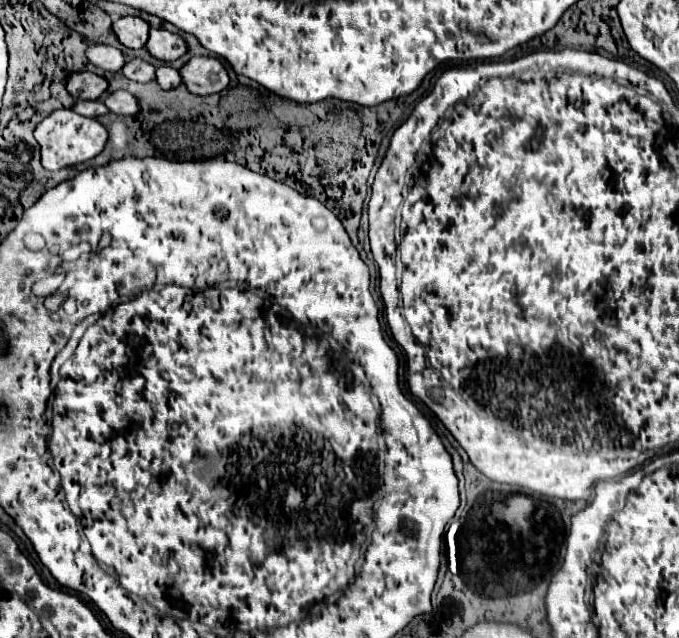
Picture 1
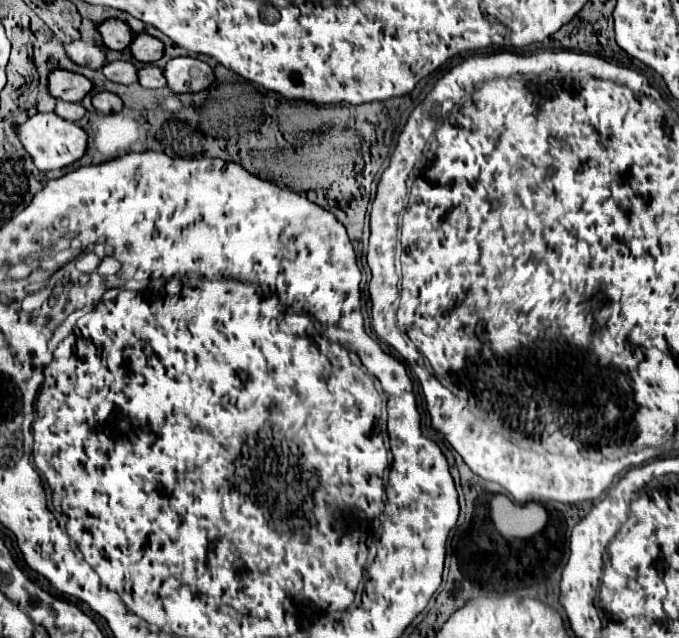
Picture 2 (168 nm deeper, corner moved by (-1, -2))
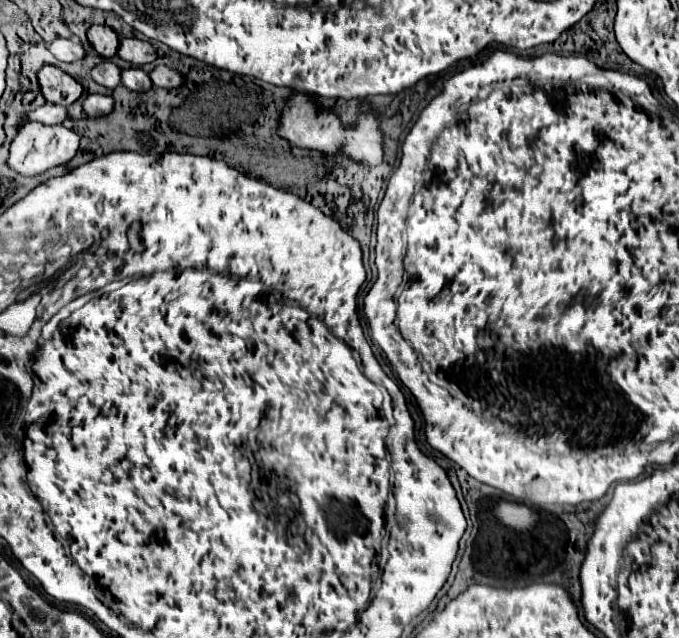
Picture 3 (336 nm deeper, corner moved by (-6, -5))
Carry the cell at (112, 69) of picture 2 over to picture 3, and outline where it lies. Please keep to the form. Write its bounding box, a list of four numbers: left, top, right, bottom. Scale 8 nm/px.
[91,60,121,88]

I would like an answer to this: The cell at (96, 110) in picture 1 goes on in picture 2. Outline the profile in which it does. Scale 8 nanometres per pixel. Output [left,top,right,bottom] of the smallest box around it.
[54,101,86,121]

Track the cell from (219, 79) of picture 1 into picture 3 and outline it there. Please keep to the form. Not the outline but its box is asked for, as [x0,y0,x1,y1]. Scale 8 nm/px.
[151,66,185,88]

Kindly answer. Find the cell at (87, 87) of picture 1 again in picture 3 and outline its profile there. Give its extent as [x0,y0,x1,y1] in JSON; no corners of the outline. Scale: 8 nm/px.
[39,66,83,108]

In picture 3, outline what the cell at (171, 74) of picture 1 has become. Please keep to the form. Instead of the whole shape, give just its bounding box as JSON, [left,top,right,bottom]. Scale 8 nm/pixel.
[123,68,153,92]

